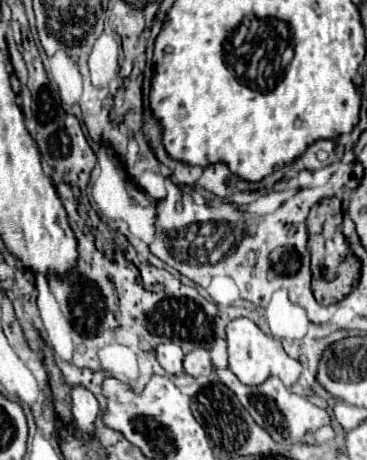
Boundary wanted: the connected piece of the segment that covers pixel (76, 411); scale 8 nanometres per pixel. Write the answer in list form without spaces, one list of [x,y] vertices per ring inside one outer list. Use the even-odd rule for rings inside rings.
[[[71,386],[71,400],[73,400],[73,416],[77,426],[83,432],[89,432],[91,436],[95,436],[93,422],[99,414],[99,404],[95,396],[85,386]]]

